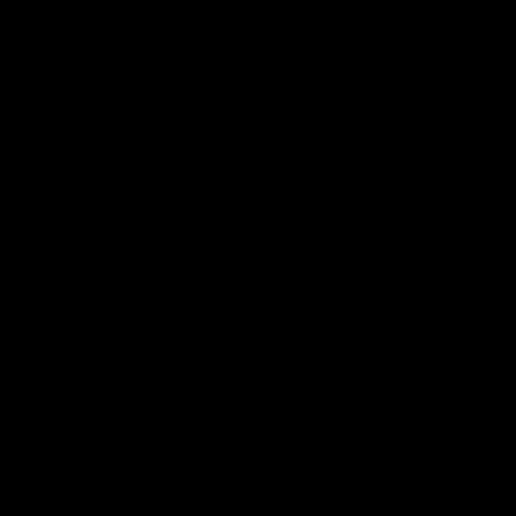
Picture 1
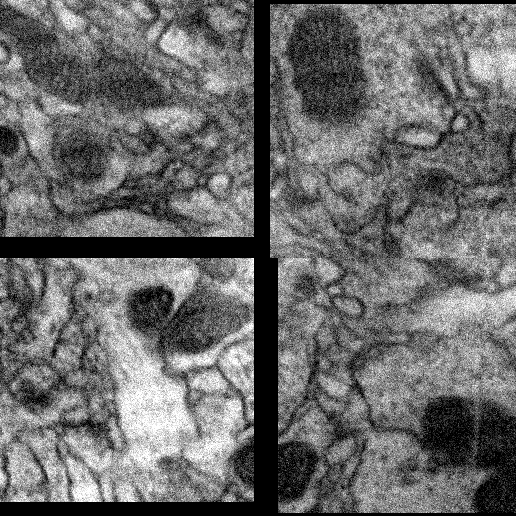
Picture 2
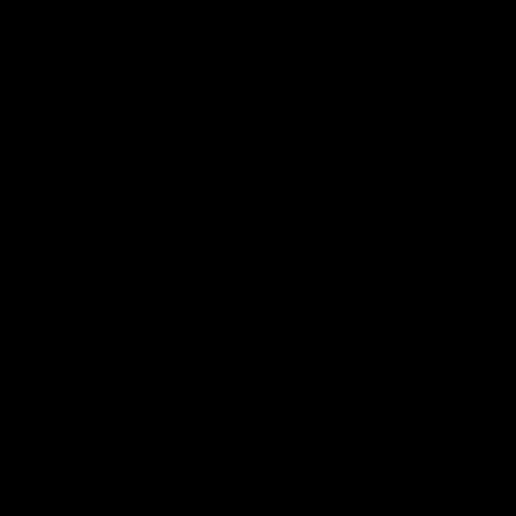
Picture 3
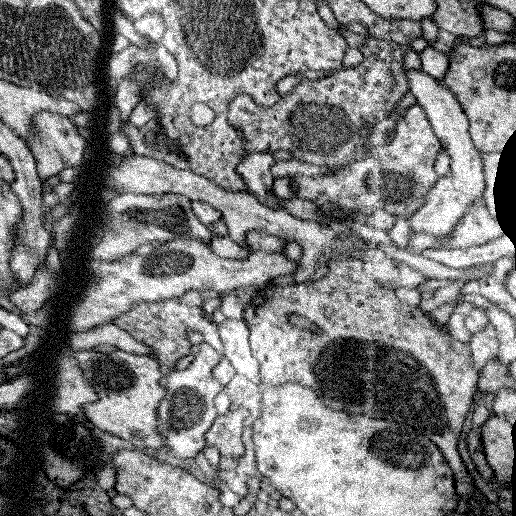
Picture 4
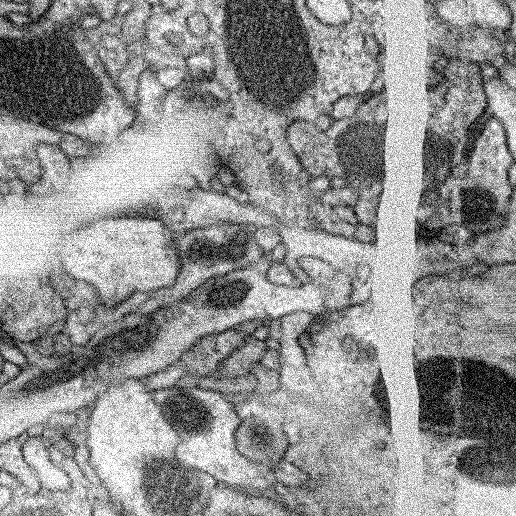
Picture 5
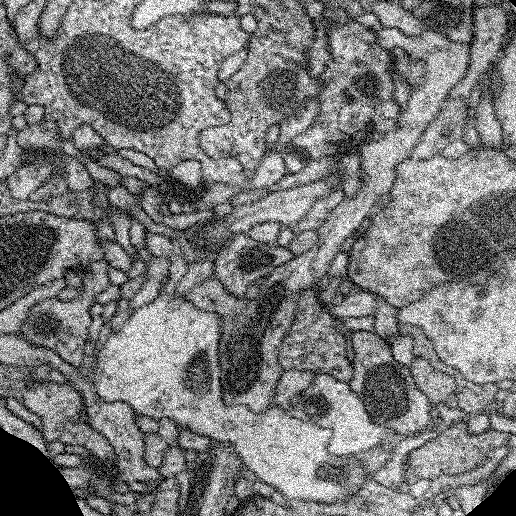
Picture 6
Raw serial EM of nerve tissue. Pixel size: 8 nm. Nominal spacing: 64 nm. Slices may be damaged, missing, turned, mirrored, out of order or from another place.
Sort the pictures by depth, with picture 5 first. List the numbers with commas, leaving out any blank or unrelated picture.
5, 4, 6, 2

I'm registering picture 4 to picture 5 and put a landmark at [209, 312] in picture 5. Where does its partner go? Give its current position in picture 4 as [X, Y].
[150, 279]

